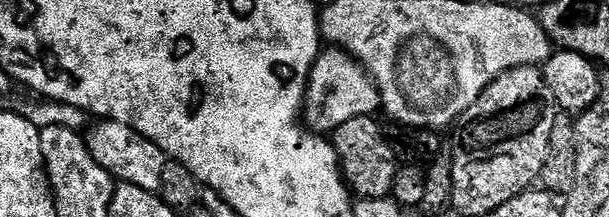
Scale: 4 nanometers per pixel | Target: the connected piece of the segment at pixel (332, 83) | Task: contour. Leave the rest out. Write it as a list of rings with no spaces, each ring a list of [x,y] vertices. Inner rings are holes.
[[[337,46],[329,47],[314,61],[314,69],[306,82],[304,116],[310,119],[309,127],[318,134],[332,134],[352,118],[374,116],[380,108],[378,88],[369,72],[350,55]]]

